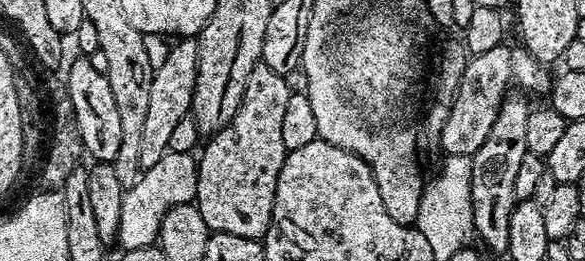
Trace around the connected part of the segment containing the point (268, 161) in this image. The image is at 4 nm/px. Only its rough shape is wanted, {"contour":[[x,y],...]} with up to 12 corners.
{"contour":[[251,69],[197,159],[210,232],[260,240],[285,164],[290,80]]}

